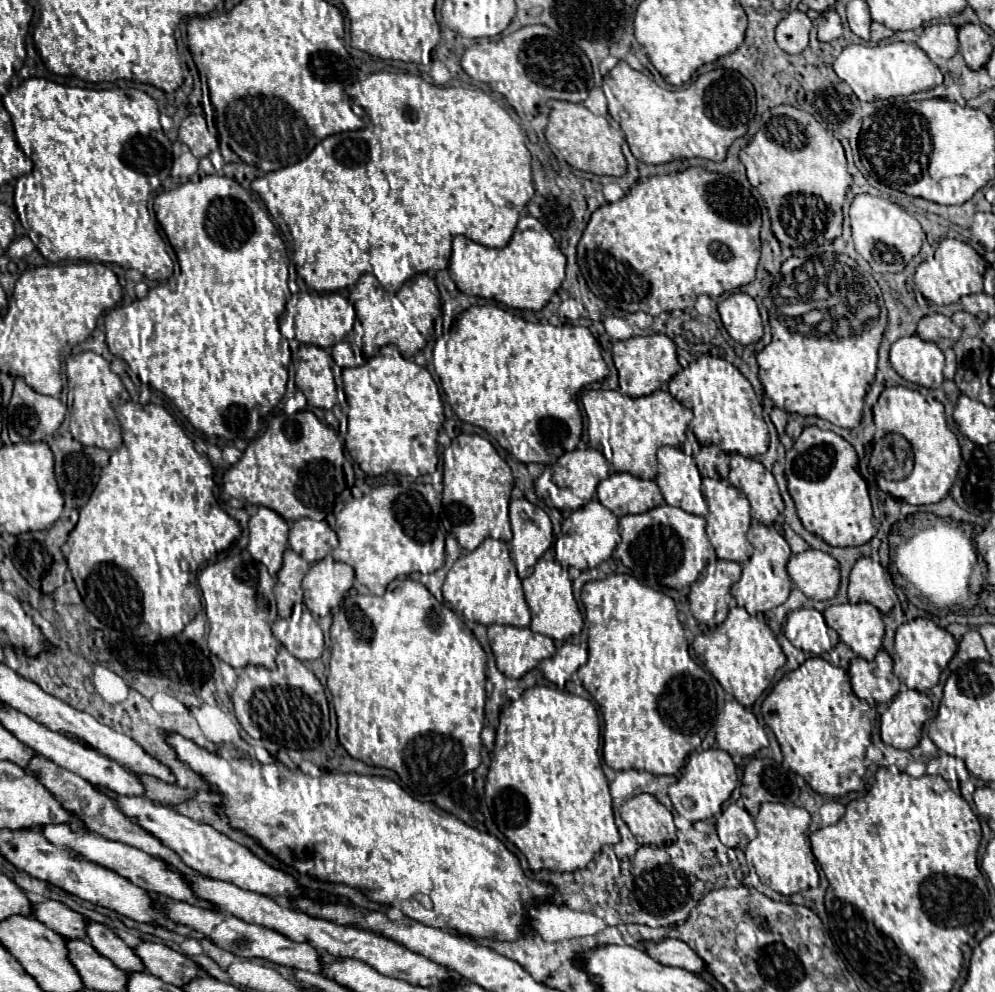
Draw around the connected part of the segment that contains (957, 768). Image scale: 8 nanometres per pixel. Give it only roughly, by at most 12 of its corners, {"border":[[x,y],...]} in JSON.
{"border":[[938,749],[926,774],[946,779],[952,789],[972,781],[971,808],[977,814],[973,793],[978,779],[959,757]]}

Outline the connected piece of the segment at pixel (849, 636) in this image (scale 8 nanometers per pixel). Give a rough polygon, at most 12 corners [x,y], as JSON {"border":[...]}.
{"border":[[870,603],[830,605],[832,627],[858,657],[882,647],[882,613]]}

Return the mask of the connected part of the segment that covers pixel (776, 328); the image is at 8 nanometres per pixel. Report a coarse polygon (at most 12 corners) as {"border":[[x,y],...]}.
{"border":[[770,307],[766,397],[854,429],[888,325],[818,337]]}

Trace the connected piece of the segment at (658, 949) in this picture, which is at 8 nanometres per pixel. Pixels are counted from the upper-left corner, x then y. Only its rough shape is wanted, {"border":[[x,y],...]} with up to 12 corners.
{"border":[[680,939],[646,945],[646,953],[662,965],[692,973],[704,961]]}

